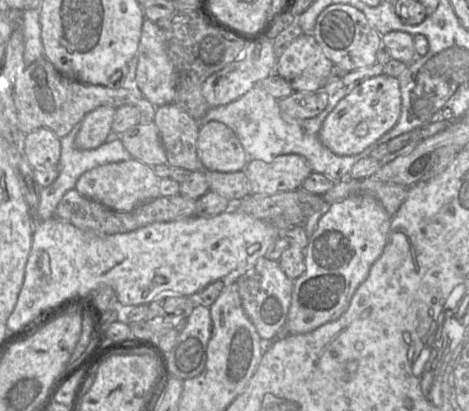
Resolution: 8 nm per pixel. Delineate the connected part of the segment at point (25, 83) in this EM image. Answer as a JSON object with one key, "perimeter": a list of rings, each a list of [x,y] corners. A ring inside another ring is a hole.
{"perimeter":[[[45,57],[27,66],[16,78],[13,86],[13,98],[17,112],[18,129],[22,135],[46,127],[59,138],[66,136],[87,113],[102,105],[114,108],[120,108],[124,105],[135,106],[140,112],[139,123],[143,124],[154,121],[157,108],[146,98],[137,98],[127,89],[84,84],[71,79],[59,72]]]}

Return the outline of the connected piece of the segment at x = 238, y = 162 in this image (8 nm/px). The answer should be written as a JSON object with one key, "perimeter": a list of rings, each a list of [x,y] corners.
{"perimeter":[[[218,121],[199,128],[197,155],[206,169],[226,173],[244,170],[249,161],[234,131]]]}

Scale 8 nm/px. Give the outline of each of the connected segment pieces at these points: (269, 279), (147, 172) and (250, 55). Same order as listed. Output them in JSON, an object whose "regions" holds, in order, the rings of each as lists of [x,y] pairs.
{"regions":[[[[263,257],[258,259],[253,267],[242,274],[236,280],[236,284],[244,312],[255,326],[259,336],[263,341],[273,340],[276,333],[286,325],[294,281],[286,276],[278,261],[273,261],[267,257]]],[[[131,158],[127,161],[100,165],[85,172],[77,180],[74,189],[113,210],[127,212],[160,197],[159,181],[160,178],[155,175],[153,167]]],[[[268,36],[246,44],[243,54],[220,71],[210,75],[202,86],[202,94],[210,108],[229,104],[242,97],[255,85],[271,75],[275,70],[276,54],[273,41]]]]}

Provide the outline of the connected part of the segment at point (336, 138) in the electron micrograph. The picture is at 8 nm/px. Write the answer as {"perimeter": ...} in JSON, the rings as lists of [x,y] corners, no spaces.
{"perimeter":[[[381,74],[364,80],[341,99],[328,114],[319,131],[321,143],[334,154],[360,154],[390,131],[401,112],[401,92],[398,78]]]}

